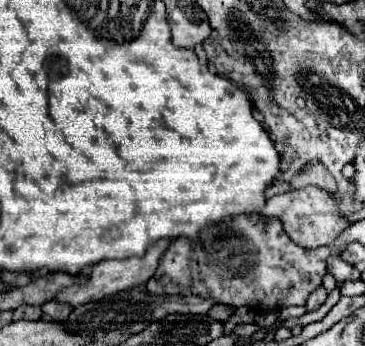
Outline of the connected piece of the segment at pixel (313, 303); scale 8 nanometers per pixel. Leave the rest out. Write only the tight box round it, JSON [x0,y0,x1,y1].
[306,287,326,311]

